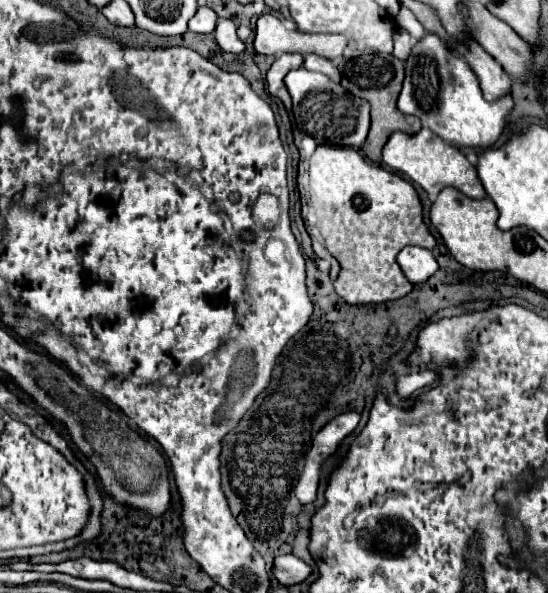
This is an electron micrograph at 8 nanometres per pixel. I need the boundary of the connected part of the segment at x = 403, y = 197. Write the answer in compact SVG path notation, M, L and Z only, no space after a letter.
M321 144L309 159L309 213L316 213L315 228L310 231L310 237L326 248L340 262L342 270L338 280L334 282L336 294L342 296L348 304L372 304L386 302L406 296L412 290L412 284L402 274L396 254L404 246L420 246L434 248L436 238L424 224L420 198L410 182L400 178L394 172L388 172L376 164L368 164L364 156L356 148L340 148L332 144Z

